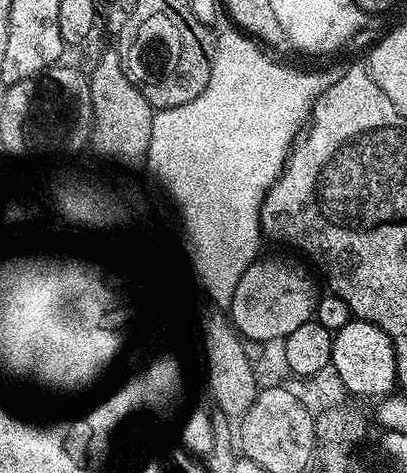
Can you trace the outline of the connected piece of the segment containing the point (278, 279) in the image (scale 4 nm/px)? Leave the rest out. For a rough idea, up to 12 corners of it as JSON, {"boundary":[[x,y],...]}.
{"boundary":[[262,259],[229,308],[260,344],[312,322],[321,298],[305,268]]}

